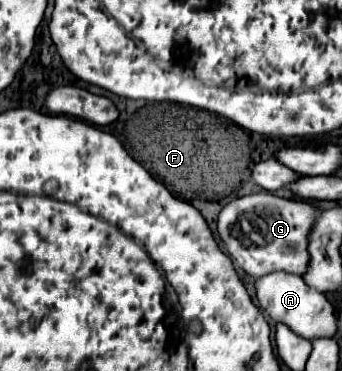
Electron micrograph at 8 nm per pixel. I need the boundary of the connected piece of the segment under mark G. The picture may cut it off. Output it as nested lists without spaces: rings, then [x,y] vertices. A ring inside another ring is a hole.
[[[259,192],[229,202],[219,214],[217,232],[225,242],[229,256],[237,260],[237,266],[255,280],[277,270],[303,276],[311,258],[307,250],[309,234],[317,216],[319,208],[305,200],[279,198],[271,192]]]

